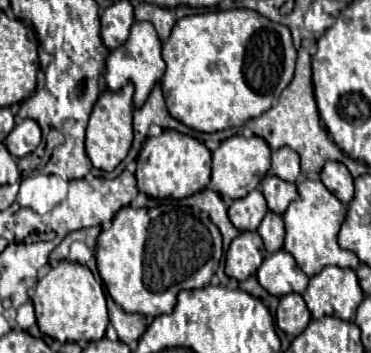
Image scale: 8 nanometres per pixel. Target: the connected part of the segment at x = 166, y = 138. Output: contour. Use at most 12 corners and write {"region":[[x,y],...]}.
{"region":[[166,129],[138,155],[138,191],[184,199],[210,183],[210,151]]}

